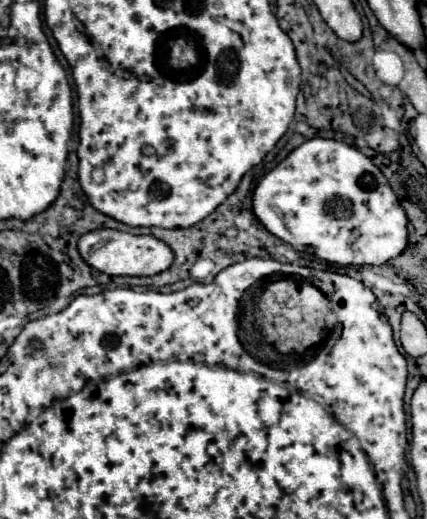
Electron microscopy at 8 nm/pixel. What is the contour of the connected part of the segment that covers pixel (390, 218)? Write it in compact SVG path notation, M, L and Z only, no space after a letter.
M312 138L294 148L280 164L266 172L252 192L252 208L258 222L294 250L312 254L340 266L380 266L396 258L408 244L406 214L396 206L398 198L384 174L360 150L326 138Z

